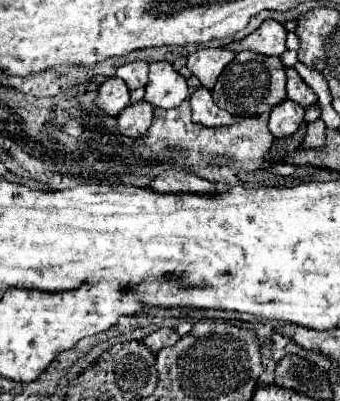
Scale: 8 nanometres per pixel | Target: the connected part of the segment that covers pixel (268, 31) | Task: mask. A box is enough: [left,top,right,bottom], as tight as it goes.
[227,19,285,55]

